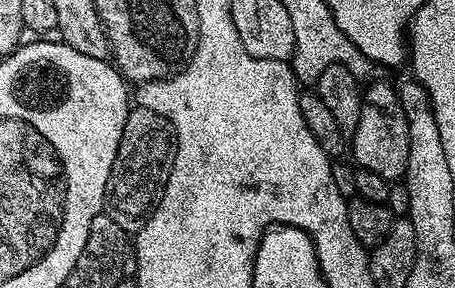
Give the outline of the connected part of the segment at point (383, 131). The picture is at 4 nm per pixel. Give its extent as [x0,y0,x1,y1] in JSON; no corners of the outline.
[351,81,411,183]

